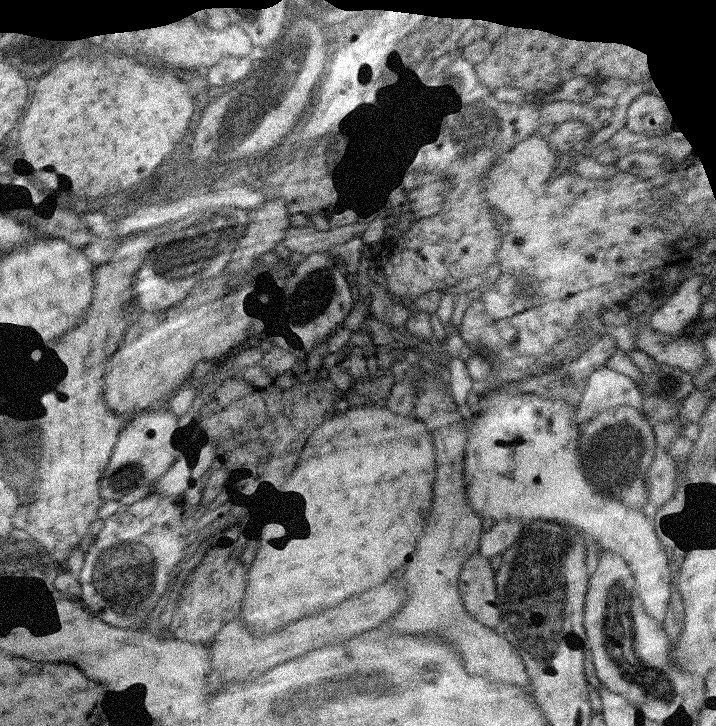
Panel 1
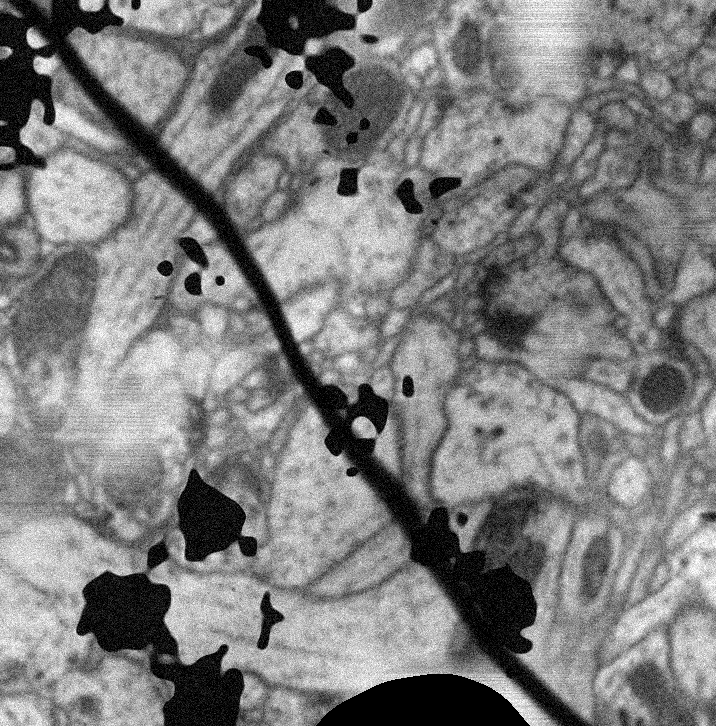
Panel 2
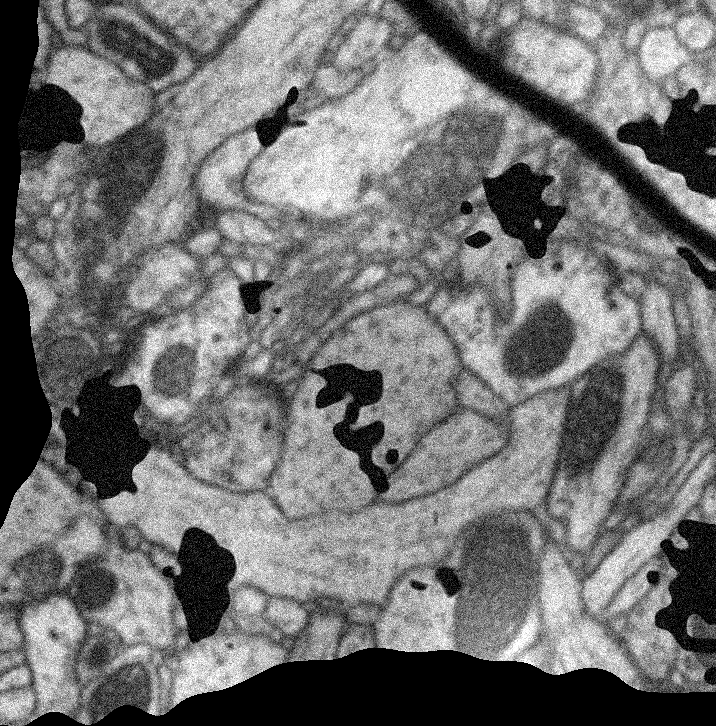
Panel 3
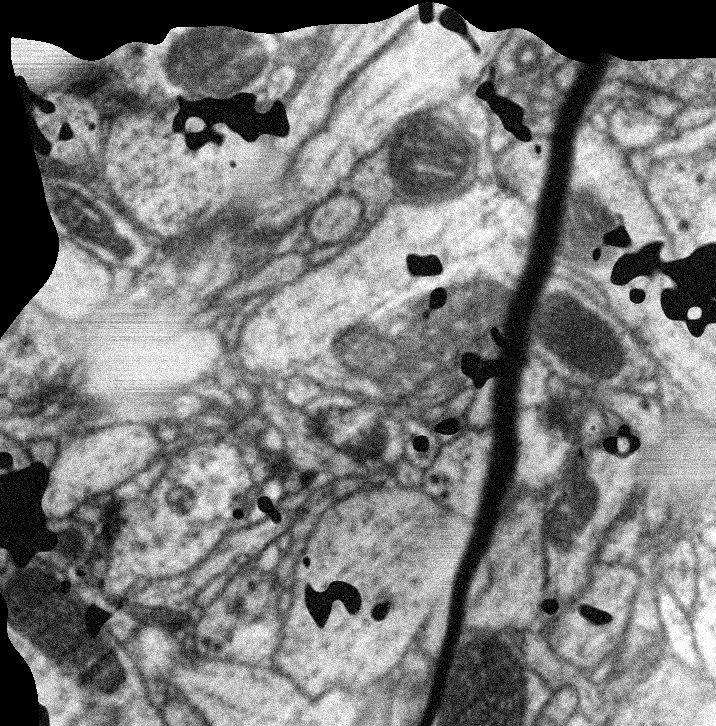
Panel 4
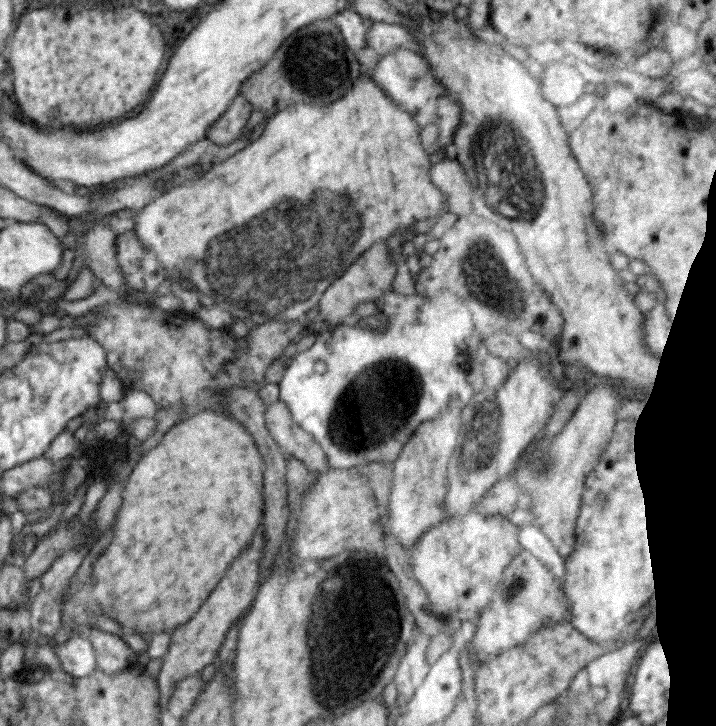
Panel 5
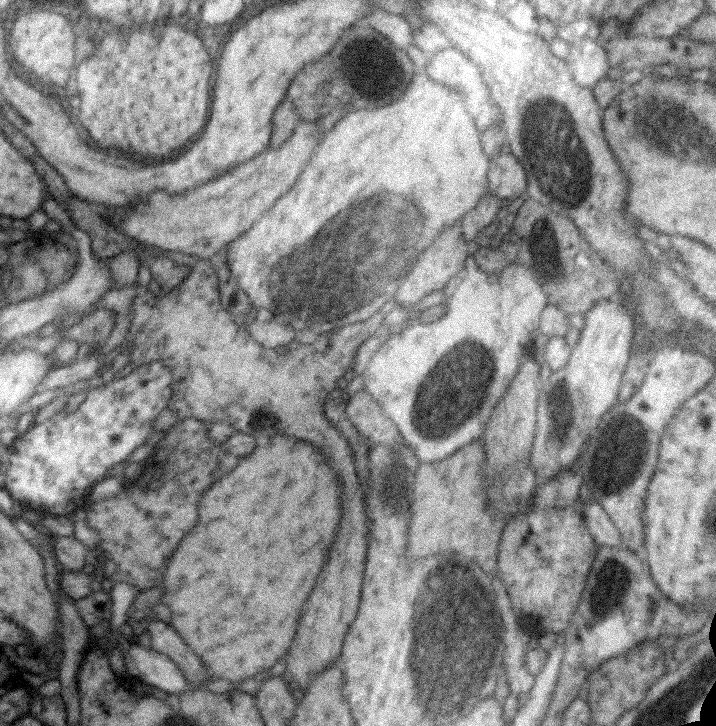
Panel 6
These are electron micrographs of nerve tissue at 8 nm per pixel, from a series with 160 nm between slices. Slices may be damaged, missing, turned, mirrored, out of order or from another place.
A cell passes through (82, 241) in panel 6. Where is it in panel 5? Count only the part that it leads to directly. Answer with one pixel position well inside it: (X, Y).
(22, 251)

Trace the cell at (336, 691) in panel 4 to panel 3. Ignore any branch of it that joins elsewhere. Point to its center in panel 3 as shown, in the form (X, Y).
(233, 539)

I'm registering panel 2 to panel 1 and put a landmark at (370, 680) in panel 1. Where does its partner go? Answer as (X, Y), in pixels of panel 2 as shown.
(400, 617)

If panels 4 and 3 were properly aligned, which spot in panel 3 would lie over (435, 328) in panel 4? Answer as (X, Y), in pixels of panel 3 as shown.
(434, 154)

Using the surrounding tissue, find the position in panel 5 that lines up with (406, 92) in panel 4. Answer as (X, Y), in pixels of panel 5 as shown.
(309, 10)

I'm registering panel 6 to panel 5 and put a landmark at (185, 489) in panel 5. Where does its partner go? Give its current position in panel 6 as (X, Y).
(277, 497)

